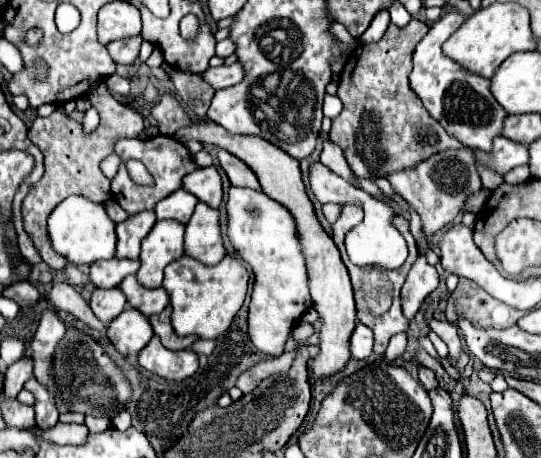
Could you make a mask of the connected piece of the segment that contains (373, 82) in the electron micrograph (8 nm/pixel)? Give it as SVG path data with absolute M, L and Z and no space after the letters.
M411 18L411 22L403 28L389 24L387 32L383 38L375 44L359 44L353 54L349 54L345 62L345 70L339 74L339 90L337 96L343 102L343 112L333 120L329 138L331 142L339 144L349 168L359 176L359 178L385 178L393 172L399 170L409 170L415 168L419 162L431 158L433 154L449 148L465 148L455 136L451 136L437 120L425 110L421 98L411 90L409 86L409 74L411 74L411 58L415 52L417 42L429 32L429 24L421 22L419 18Z

